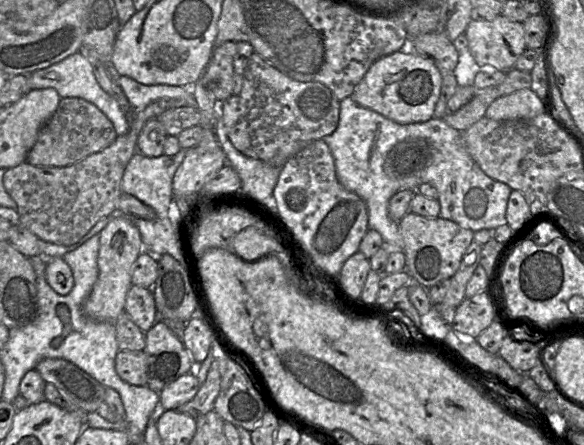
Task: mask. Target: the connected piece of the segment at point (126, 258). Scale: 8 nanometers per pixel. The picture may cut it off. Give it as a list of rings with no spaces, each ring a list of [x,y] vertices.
[[[126,215],[115,216],[99,235],[99,276],[83,304],[83,311],[93,320],[114,322],[125,311],[126,296],[132,285],[132,267],[143,252],[143,243],[138,228]]]

